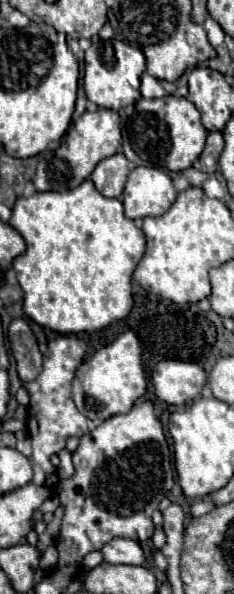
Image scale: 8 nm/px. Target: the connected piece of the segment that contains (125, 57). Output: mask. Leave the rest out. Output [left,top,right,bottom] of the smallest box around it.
[83,39,145,111]

